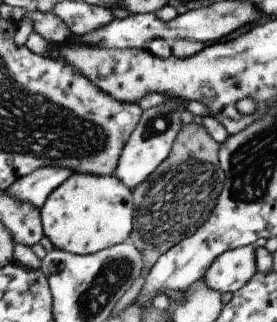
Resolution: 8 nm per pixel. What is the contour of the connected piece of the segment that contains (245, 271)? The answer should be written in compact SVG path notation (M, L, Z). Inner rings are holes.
M252 244L222 253L211 263L203 279L209 289L219 293L237 291L257 273L256 249Z

